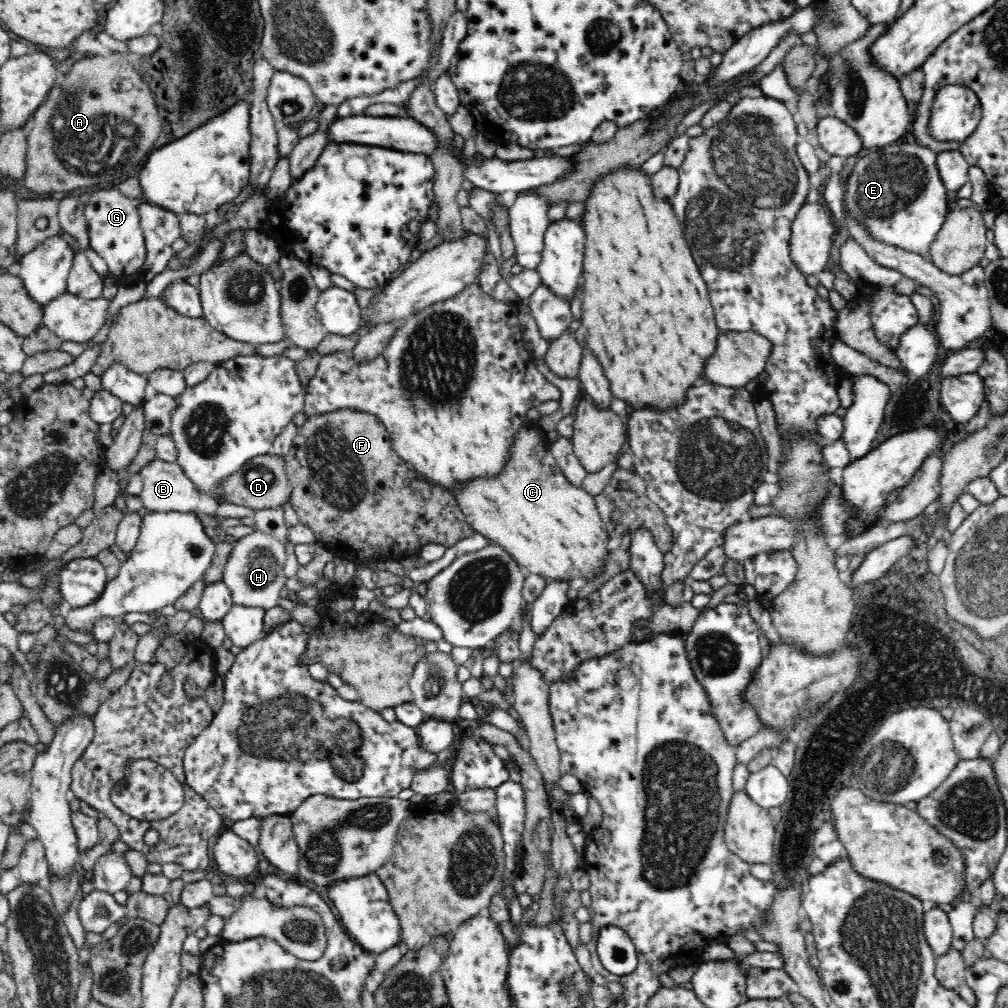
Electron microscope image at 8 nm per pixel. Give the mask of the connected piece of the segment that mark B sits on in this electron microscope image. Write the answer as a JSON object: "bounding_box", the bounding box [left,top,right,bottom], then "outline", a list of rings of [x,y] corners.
{"bounding_box":[139,459,199,513],"outline":[[[155,459],[142,468],[140,473],[143,489],[139,496],[146,510],[155,513],[197,512],[199,492],[177,462]]]}

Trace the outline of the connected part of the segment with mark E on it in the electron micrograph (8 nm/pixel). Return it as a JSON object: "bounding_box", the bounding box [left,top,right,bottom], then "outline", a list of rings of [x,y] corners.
{"bounding_box":[843,139,946,257],"outline":[[[906,139],[866,150],[847,163],[843,210],[874,242],[929,257],[929,246],[946,218],[946,187],[935,163],[936,153]]]}

